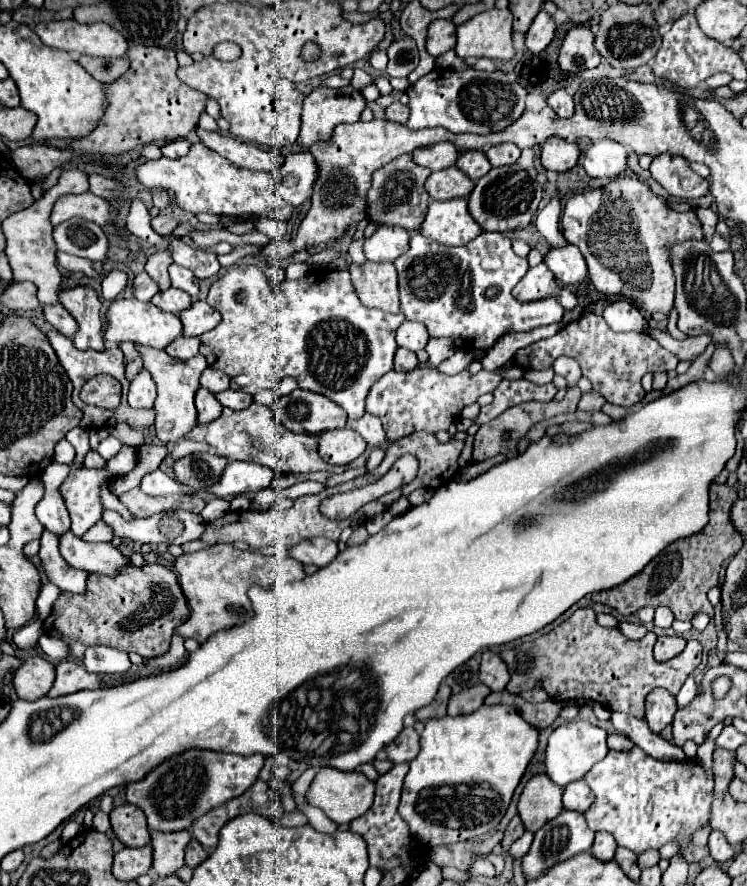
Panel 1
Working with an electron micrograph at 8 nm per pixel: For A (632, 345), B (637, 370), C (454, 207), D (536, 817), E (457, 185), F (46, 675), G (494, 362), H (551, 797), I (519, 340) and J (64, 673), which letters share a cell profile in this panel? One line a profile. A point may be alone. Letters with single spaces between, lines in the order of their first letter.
A B
C
D H
E
F
G I
J

